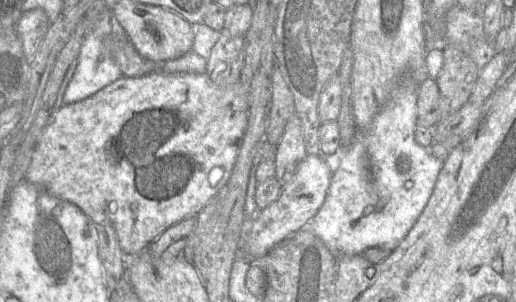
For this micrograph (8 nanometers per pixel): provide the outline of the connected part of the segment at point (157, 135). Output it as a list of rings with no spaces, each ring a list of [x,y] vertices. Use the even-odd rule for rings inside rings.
[[[156,71],[140,77],[121,77],[92,96],[63,105],[44,129],[26,171],[25,179],[50,194],[77,207],[93,223],[110,223],[117,234],[125,257],[146,250],[167,228],[188,217],[197,216],[206,204],[228,183],[248,125],[249,95],[239,81],[228,86],[216,85],[206,73],[165,73]]]

